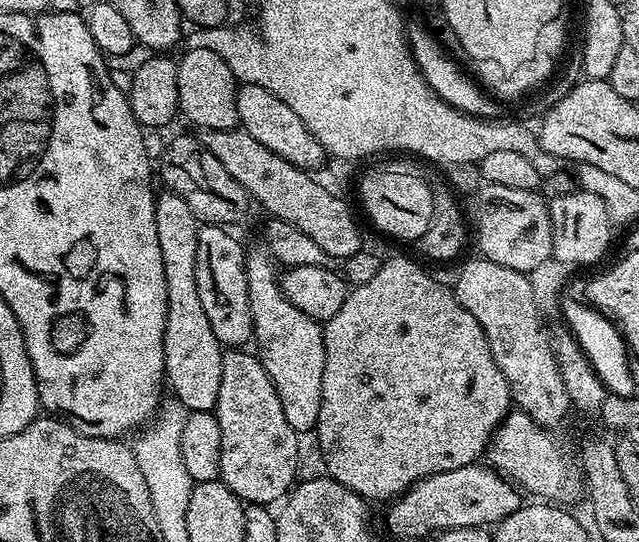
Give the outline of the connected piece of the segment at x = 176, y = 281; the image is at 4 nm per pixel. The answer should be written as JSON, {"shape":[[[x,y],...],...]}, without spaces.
{"shape":[[[166,190],[155,197],[155,221],[157,243],[161,246],[161,262],[165,266],[165,294],[167,317],[165,318],[165,377],[170,395],[188,412],[214,412],[217,390],[221,390],[221,366],[223,345],[217,342],[209,317],[201,307],[197,295],[197,234],[201,227],[185,198]]]}

